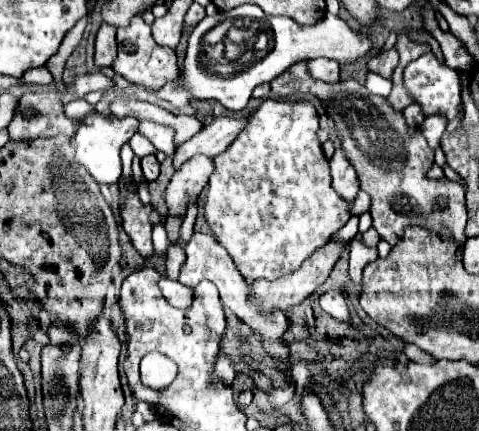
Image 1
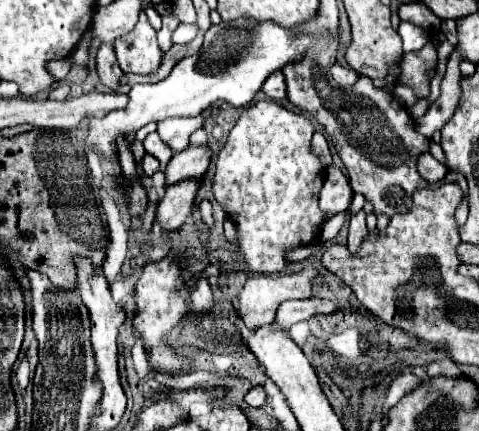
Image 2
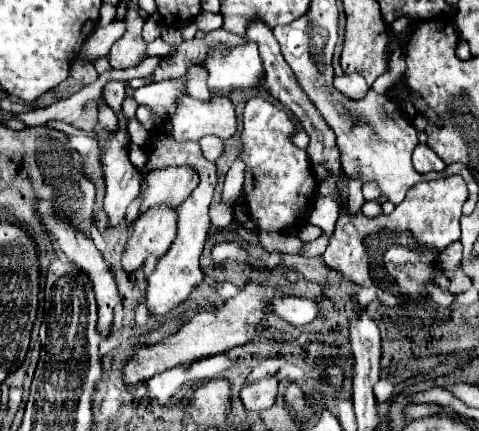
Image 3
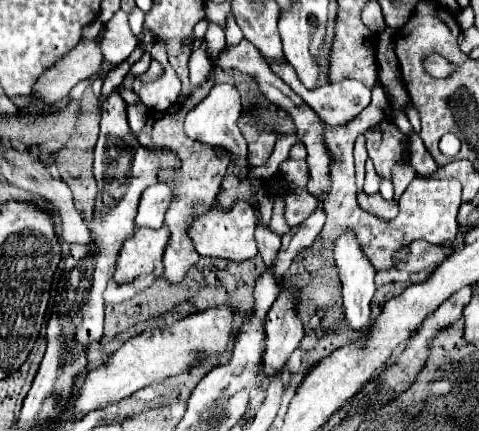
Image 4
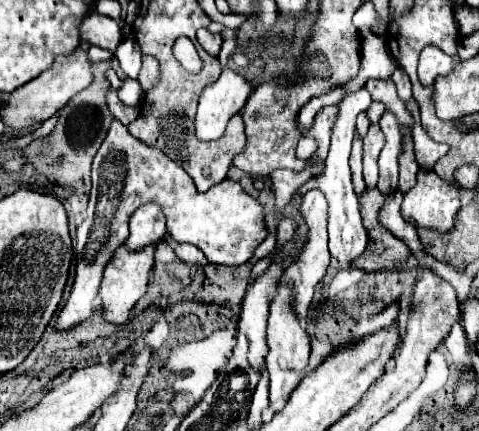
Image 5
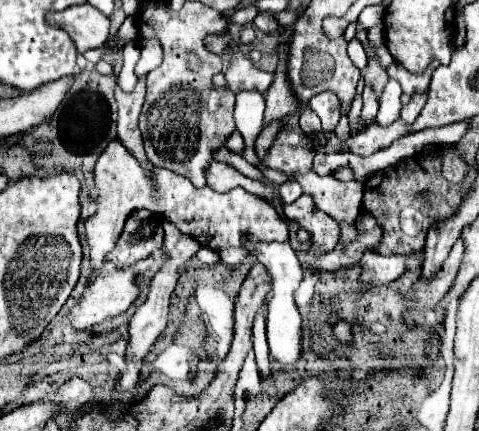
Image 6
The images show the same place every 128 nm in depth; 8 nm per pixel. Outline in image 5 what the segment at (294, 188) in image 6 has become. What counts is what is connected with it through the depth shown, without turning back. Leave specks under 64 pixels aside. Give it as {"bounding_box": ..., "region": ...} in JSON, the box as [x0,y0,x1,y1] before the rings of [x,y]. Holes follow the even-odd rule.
{"bounding_box":[300,88,372,270],"region":[[[360,88],[358,92],[346,92],[344,98],[336,104],[338,106],[338,114],[332,126],[332,144],[330,144],[330,152],[326,158],[326,168],[324,174],[318,180],[308,180],[300,192],[306,192],[308,188],[320,188],[326,194],[326,200],[330,204],[328,210],[328,236],[330,236],[330,254],[332,254],[332,264],[338,270],[358,270],[356,268],[356,260],[364,254],[366,246],[368,246],[368,232],[362,226],[362,216],[360,216],[360,208],[358,208],[358,198],[354,194],[352,188],[352,180],[350,180],[350,166],[348,166],[348,156],[350,156],[350,146],[354,140],[354,130],[356,130],[356,116],[360,112],[364,112],[370,106],[372,98],[368,94],[366,88]]]}

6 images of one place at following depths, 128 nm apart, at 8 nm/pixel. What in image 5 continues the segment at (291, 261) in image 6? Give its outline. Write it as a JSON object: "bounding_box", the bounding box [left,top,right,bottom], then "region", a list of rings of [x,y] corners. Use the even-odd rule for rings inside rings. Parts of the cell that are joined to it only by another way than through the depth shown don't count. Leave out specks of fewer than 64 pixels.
{"bounding_box":[266,288,310,408],"region":[[[278,288],[276,300],[270,308],[270,320],[268,320],[268,356],[266,356],[266,368],[270,374],[270,408],[280,408],[288,402],[294,388],[304,378],[304,370],[308,366],[310,356],[310,340],[308,334],[302,330],[296,316],[292,316],[292,310],[288,304],[292,302],[290,288]]]}

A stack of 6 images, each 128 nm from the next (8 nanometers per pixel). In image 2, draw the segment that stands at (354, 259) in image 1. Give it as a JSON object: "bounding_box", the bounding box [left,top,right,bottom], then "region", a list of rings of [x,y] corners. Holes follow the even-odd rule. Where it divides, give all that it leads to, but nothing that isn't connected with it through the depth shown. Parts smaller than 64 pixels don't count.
{"bounding_box":[348,210,368,254],"region":[[[360,210],[356,216],[350,218],[350,228],[348,228],[348,250],[352,254],[360,252],[362,242],[368,236],[368,228],[366,228],[366,214],[364,210]]]}

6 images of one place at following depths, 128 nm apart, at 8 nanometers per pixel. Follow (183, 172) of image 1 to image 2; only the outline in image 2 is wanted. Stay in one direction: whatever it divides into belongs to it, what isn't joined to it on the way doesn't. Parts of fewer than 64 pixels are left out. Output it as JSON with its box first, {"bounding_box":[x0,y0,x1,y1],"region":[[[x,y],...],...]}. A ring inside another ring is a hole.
{"bounding_box":[156,178,202,232],"region":[[[190,178],[166,188],[156,212],[156,220],[160,222],[162,230],[170,232],[180,228],[186,222],[186,218],[194,210],[200,186],[202,186],[202,180]]]}

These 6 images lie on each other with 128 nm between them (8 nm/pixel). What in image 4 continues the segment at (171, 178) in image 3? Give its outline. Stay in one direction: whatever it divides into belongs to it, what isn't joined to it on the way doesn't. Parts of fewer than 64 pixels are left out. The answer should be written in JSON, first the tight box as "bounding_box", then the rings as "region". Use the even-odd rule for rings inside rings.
{"bounding_box":[136,180,172,228],"region":[[[164,180],[152,184],[144,190],[136,214],[136,226],[160,228],[164,224],[164,214],[172,202],[172,184],[168,186]]]}

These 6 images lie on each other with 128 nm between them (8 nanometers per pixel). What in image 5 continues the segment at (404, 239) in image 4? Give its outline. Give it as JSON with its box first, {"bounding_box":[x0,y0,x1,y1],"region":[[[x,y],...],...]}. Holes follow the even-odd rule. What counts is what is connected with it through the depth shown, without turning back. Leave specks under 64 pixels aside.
{"bounding_box":[366,100,460,232],"region":[[[374,100],[374,102],[368,106],[368,110],[366,110],[370,124],[378,124],[384,112],[386,112],[386,106],[384,106],[382,102],[376,102],[376,100]],[[420,168],[414,188],[410,188],[404,194],[404,202],[402,202],[400,212],[404,218],[414,222],[418,228],[428,228],[428,230],[436,230],[436,232],[450,232],[456,222],[456,212],[460,210],[458,192],[460,190],[454,184],[450,184],[448,180],[442,180],[432,170]]]}

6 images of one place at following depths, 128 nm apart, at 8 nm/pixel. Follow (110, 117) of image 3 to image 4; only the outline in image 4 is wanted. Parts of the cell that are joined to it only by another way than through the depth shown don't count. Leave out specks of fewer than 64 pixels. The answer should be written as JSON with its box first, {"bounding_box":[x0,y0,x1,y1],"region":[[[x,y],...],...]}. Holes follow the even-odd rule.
{"bounding_box":[100,45,144,102],"region":[[[138,45],[132,54],[124,60],[117,67],[112,69],[103,79],[103,86],[100,94],[100,102],[104,102],[107,97],[123,82],[124,77],[129,72],[130,67],[136,63],[142,55],[144,50],[141,45]]]}

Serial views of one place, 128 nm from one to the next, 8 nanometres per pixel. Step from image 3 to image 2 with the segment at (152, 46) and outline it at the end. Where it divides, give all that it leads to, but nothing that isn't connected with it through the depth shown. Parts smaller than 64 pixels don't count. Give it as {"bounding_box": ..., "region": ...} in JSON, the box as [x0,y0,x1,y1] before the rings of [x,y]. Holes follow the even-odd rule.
{"bounding_box":[172,24,198,44],"region":[[[180,24],[176,30],[174,30],[174,34],[172,34],[172,42],[174,44],[186,44],[186,42],[190,42],[192,38],[196,38],[196,34],[198,34],[198,24]]]}

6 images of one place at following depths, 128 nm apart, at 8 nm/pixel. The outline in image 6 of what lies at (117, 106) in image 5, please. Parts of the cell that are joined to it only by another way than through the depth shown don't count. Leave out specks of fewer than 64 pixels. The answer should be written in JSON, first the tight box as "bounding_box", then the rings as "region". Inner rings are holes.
{"bounding_box":[116,76,152,168],"region":[[[144,76],[138,78],[138,84],[132,94],[122,92],[116,88],[116,104],[118,104],[118,138],[124,142],[124,146],[146,166],[152,168],[144,154],[144,146],[140,140],[140,130],[138,130],[138,116],[140,108],[144,104]]]}

